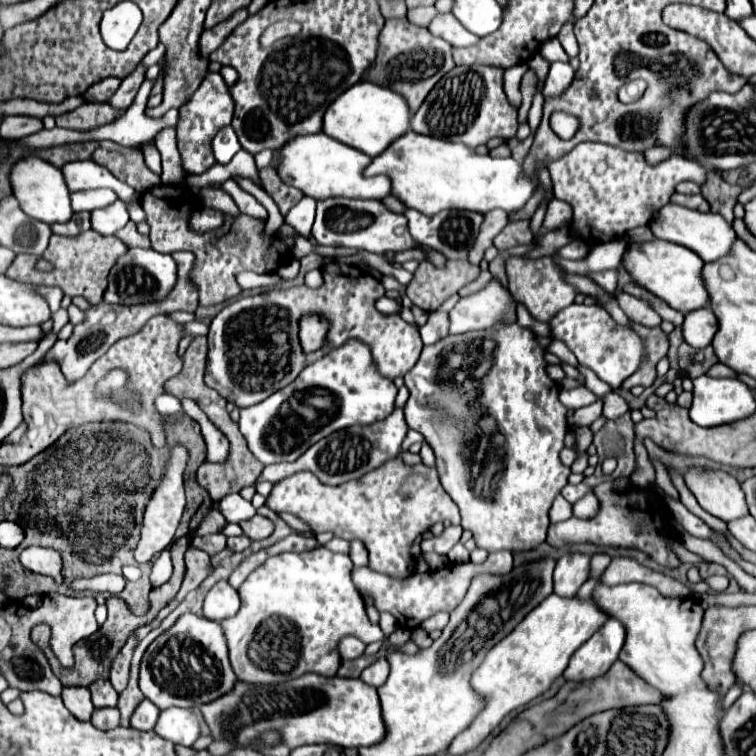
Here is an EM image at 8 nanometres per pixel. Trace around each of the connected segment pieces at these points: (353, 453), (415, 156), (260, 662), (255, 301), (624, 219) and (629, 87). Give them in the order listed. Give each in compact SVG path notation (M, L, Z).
M395 408L395 412L381 422L375 422L369 426L349 426L345 430L339 430L339 432L319 440L295 462L281 462L267 466L261 472L261 476L257 478L256 483L269 480L275 484L277 480L291 476L295 472L301 472L301 470L309 470L309 472L317 474L317 478L323 484L331 484L331 486L339 486L339 484L349 482L349 480L359 480L363 474L379 468L381 464L385 464L387 460L391 460L399 454L401 442L407 436L407 430L409 430L409 426L405 422L403 408Z
M413 130L397 138L383 156L377 156L367 166L367 176L387 174L393 180L393 196L427 216L441 210L471 210L487 214L495 208L505 212L521 210L539 188L533 178L523 172L523 166L513 158L481 156L461 142L447 142L433 136L423 136Z
M325 546L321 548L315 548L315 550L305 550L305 552L283 552L283 554L277 554L273 558L269 558L265 564L261 564L249 578L247 582L243 582L243 586L239 588L239 596L241 596L241 608L239 608L239 614L235 614L235 618L227 618L223 620L223 630L225 630L225 638L227 638L227 644L229 644L229 658L231 658L231 666L237 674L237 678L241 682L247 682L247 684L279 684L279 682L287 682L291 678L299 678L307 672L315 672L315 674L323 674L323 676L335 676L337 668L339 668L339 654L335 652L335 644L339 642L339 638L343 638L343 634L353 634L357 636L361 642L379 642L383 638L383 632L377 624L371 624L371 620L367 618L367 612L365 612L365 602L363 602L363 596L359 594L359 590L355 588L353 580L351 580L351 570L353 570L353 562L347 554L335 554L331 550L327 550Z
M345 262L325 264L323 278L323 286L315 290L301 284L293 288L273 288L265 294L243 296L229 302L209 326L207 386L215 388L225 400L235 402L239 408L247 408L291 384L309 362L297 338L297 322L301 314L307 312L319 312L331 320L325 350L339 348L347 340L361 340L371 348L373 362L385 378L395 380L397 376L405 376L419 360L423 342L417 326L405 322L401 316L387 316L375 310L375 300L385 294L379 280Z
M581 142L569 154L551 160L547 168L551 172L555 198L571 204L571 226L587 244L611 242L633 228L649 224L653 214L669 202L679 182L705 182L703 166L681 154L671 154L667 160L649 166L643 152L625 152L599 142Z
M633 80L633 82L627 82L625 86L621 86L617 96L621 102L633 102L645 92L645 88L647 88L647 84L643 80Z

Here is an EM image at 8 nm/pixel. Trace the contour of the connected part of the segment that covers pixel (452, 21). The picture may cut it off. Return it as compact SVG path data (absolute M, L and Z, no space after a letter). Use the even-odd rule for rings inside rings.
M439 14L435 18L435 22L431 22L429 30L447 40L451 46L455 48L467 48L467 46L475 46L479 42L479 36L471 34L469 30L463 30L463 26L459 24L459 20L453 14Z

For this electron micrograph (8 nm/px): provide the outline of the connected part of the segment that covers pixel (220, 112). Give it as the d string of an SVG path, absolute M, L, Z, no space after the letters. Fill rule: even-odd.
M209 72L201 86L195 90L193 98L179 108L179 122L177 122L177 148L181 154L181 168L187 174L201 174L215 164L211 140L223 128L229 126L233 120L235 102L229 94L229 86L225 84L219 72Z

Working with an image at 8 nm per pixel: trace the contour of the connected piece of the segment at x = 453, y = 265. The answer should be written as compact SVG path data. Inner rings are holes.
M423 260L413 276L413 282L407 286L407 296L415 306L425 312L433 312L461 286L475 280L477 274L479 266L469 262L447 260L443 268L437 268L435 264Z

